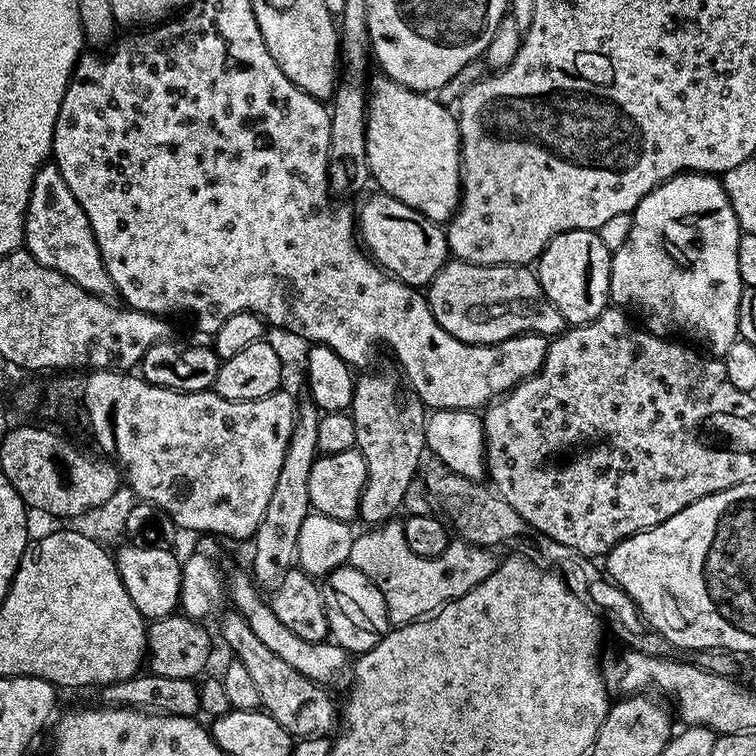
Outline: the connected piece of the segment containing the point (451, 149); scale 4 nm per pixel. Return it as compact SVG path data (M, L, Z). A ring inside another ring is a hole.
M383 74L377 77L370 84L366 122L366 158L371 179L383 195L398 198L398 202L418 210L426 218L447 222L460 207L460 127L456 121L457 113L440 104L435 95L404 88Z

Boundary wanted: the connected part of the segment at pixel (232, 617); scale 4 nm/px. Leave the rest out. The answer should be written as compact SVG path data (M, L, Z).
M228 610L219 617L220 636L229 648L231 655L246 666L247 673L258 690L259 707L278 722L293 738L305 736L328 736L338 728L338 704L332 701L333 693L329 689L315 684L310 678L298 674L294 666L282 662L262 641L256 637L254 630L235 610Z

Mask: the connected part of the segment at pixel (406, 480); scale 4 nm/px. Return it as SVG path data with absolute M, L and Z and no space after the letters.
M371 372L356 380L350 415L354 422L356 447L366 458L366 486L360 499L359 519L365 520L365 525L375 526L391 521L397 515L395 512L404 508L404 499L413 491L412 479L420 468L420 455L426 452L426 409L415 392L402 387L399 375Z

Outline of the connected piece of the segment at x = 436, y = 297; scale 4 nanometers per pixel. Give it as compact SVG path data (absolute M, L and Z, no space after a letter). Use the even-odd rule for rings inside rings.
M449 259L426 286L426 299L438 326L467 344L497 344L527 332L551 338L566 328L558 306L546 298L535 271L522 264L471 264Z

